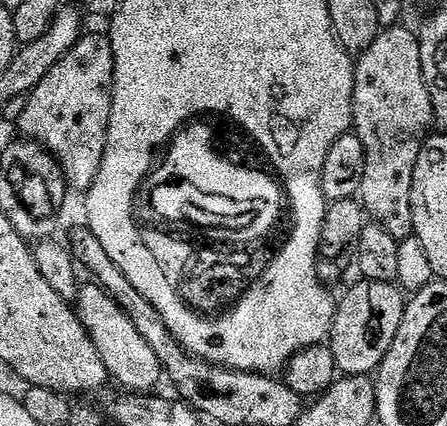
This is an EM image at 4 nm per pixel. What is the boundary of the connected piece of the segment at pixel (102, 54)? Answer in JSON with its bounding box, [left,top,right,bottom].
[16,35,114,194]

